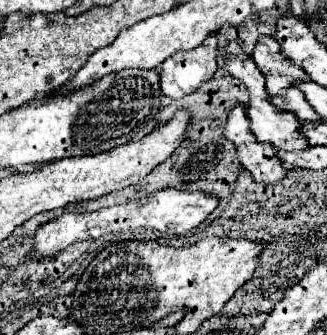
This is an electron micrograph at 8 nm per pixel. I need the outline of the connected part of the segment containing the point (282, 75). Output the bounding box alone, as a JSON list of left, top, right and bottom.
[251,36,311,96]

